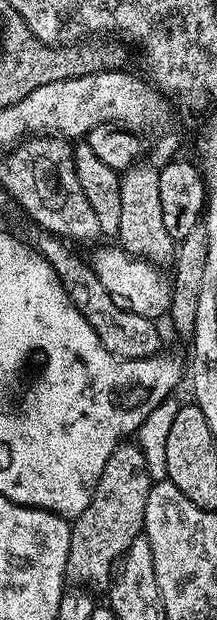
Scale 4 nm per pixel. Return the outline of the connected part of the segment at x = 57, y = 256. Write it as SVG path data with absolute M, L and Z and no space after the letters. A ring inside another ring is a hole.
M32 230L32 233L26 236L26 242L30 247L36 249L42 258L46 258L46 262L50 262L57 280L68 292L69 298L82 314L82 318L86 318L86 322L90 322L90 326L94 326L94 334L98 334L98 338L109 356L117 357L124 362L138 362L142 358L157 355L161 351L160 332L156 329L157 325L153 321L147 320L145 316L130 314L130 310L118 306L114 302L114 298L110 298L110 294L106 294L106 286L102 286L102 282L94 274L91 265L85 259L83 261L80 257L75 256L71 252L73 249L65 241L49 232Z

